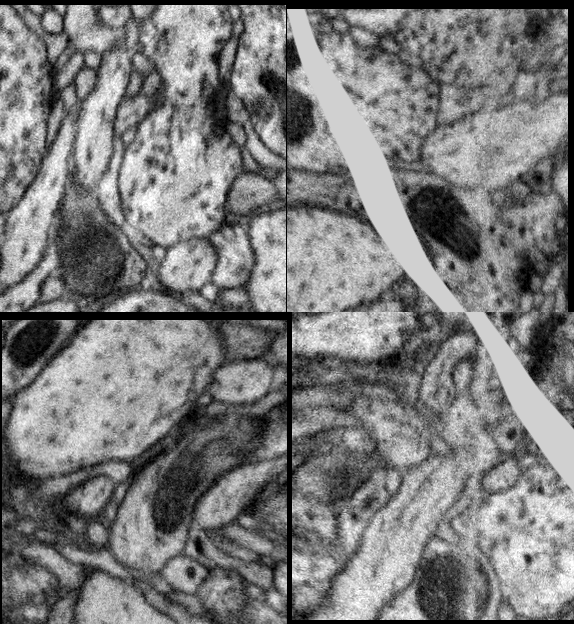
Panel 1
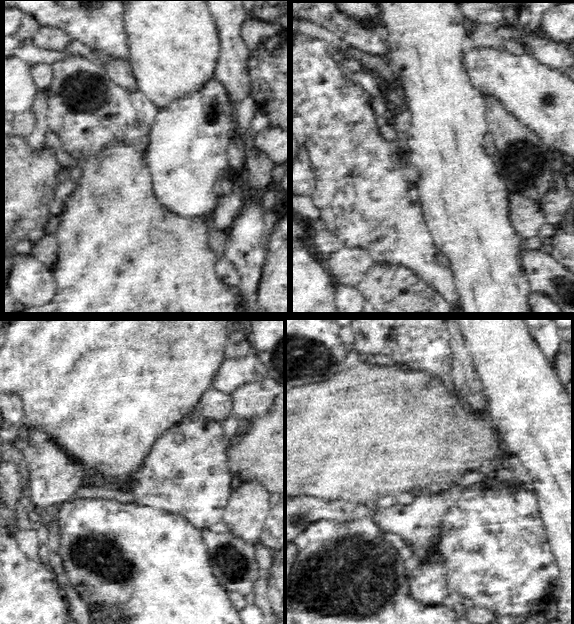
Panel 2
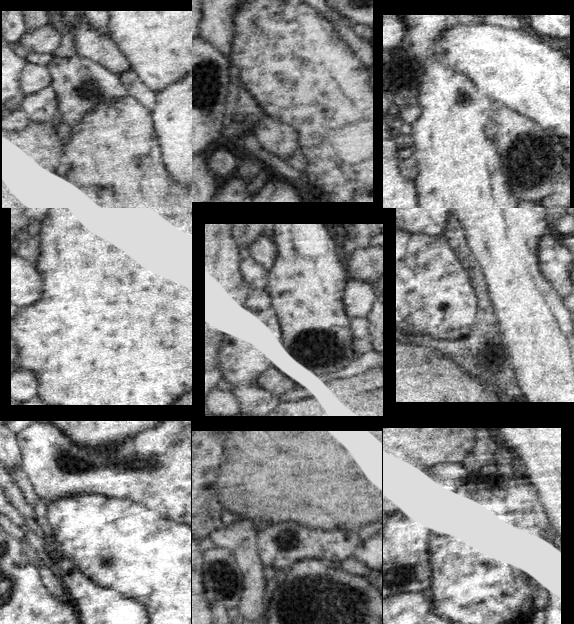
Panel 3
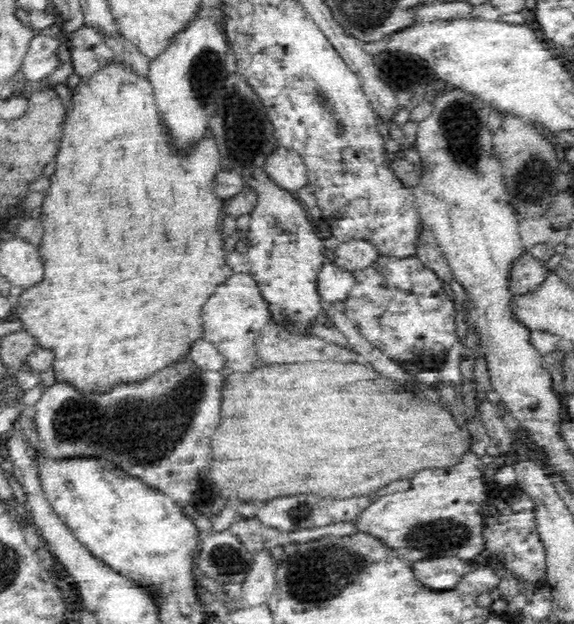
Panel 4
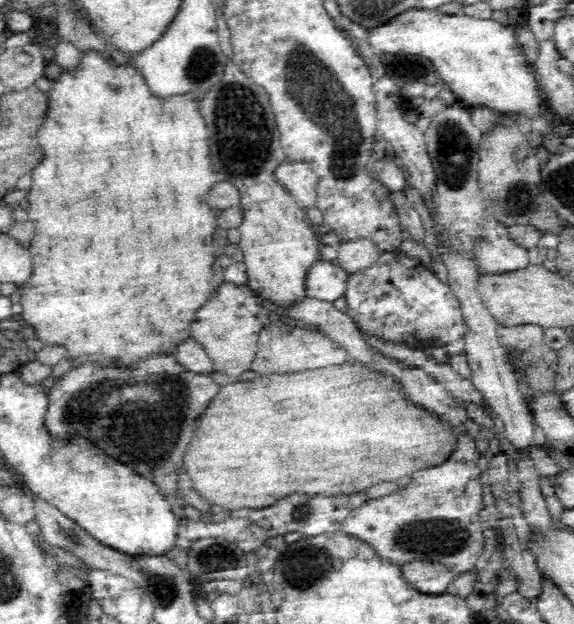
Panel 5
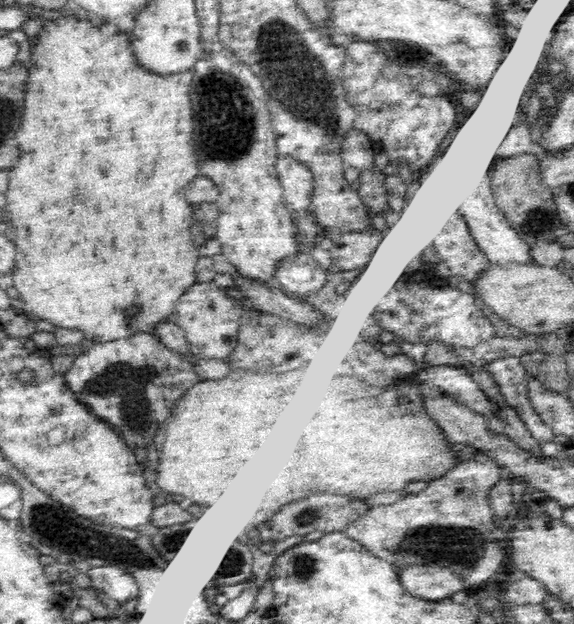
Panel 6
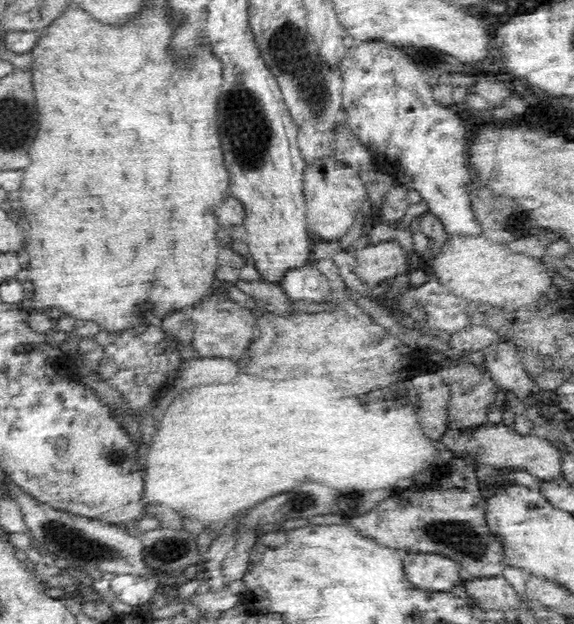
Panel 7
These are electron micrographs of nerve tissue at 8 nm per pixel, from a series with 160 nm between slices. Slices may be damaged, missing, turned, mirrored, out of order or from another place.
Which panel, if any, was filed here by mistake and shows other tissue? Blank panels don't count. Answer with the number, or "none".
1

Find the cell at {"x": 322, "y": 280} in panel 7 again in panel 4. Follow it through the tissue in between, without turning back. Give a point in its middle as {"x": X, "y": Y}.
{"x": 334, "y": 283}

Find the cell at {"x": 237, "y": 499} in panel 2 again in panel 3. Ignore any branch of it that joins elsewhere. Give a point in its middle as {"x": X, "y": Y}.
{"x": 240, "y": 540}

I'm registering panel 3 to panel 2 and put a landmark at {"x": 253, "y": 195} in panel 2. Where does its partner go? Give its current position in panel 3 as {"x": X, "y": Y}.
{"x": 249, "y": 170}

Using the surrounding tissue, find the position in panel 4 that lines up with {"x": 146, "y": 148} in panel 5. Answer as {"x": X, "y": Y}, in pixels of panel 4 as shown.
{"x": 154, "y": 138}

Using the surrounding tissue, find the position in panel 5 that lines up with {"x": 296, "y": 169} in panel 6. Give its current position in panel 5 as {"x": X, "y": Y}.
{"x": 313, "y": 175}

